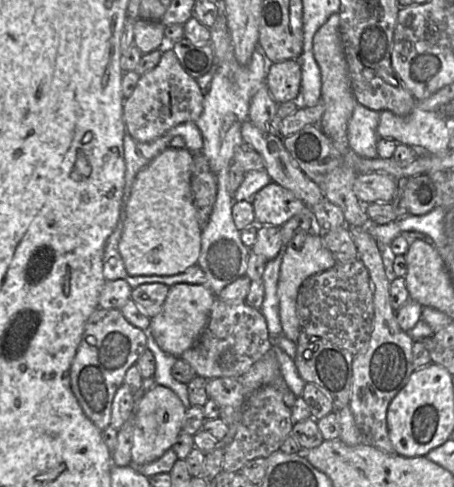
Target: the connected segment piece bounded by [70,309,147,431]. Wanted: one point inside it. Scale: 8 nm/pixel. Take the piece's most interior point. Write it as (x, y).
(110, 345)

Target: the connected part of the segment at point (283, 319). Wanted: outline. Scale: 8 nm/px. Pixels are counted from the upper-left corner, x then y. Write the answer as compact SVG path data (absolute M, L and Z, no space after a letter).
M310 231L297 234L283 249L277 295L279 299L279 318L282 334L293 342L299 336L299 319L296 311L298 290L305 279L319 272L328 270L336 264L332 253L325 247L320 234Z

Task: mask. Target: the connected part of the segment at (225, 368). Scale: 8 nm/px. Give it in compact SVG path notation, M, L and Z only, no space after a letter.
M218 297L211 307L209 320L195 345L180 356L195 371L195 376L207 380L230 377L238 379L272 348L267 323L260 310L249 306L245 301L228 304Z

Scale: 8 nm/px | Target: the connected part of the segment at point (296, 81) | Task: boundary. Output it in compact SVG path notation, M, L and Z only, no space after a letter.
M298 60L269 64L266 76L268 91L277 104L299 98L301 67Z

